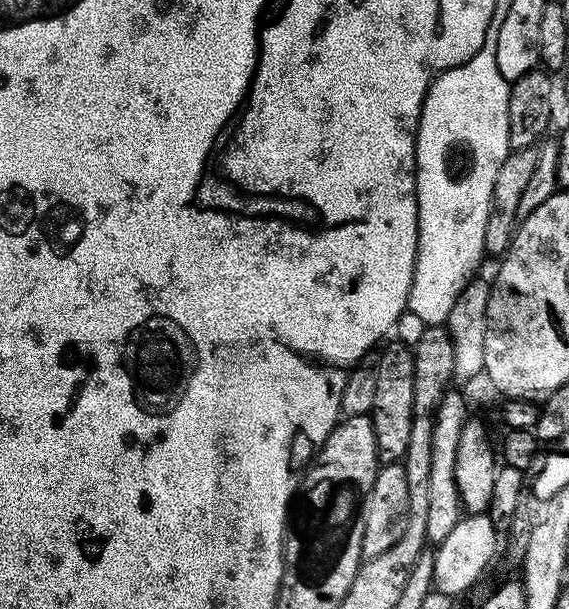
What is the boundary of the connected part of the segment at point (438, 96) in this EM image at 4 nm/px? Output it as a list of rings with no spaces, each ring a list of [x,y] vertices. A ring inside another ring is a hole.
[[[487,46],[476,50],[476,54],[468,62],[464,62],[455,68],[449,68],[447,72],[440,72],[430,82],[430,89],[426,91],[426,97],[422,103],[422,113],[418,119],[418,137],[416,138],[416,186],[418,187],[418,257],[414,263],[414,284],[410,287],[410,297],[406,303],[407,309],[421,318],[427,326],[442,326],[447,323],[452,306],[457,302],[457,296],[464,290],[470,280],[475,279],[478,263],[486,252],[484,234],[488,226],[488,218],[494,203],[494,187],[496,186],[496,174],[500,174],[500,166],[510,157],[512,151],[510,139],[508,138],[508,98],[510,97],[511,81],[500,74],[500,66],[496,66],[496,50]],[[462,147],[464,151],[470,152],[472,166],[464,178],[464,187],[454,182],[450,176],[450,155],[454,148]]]

